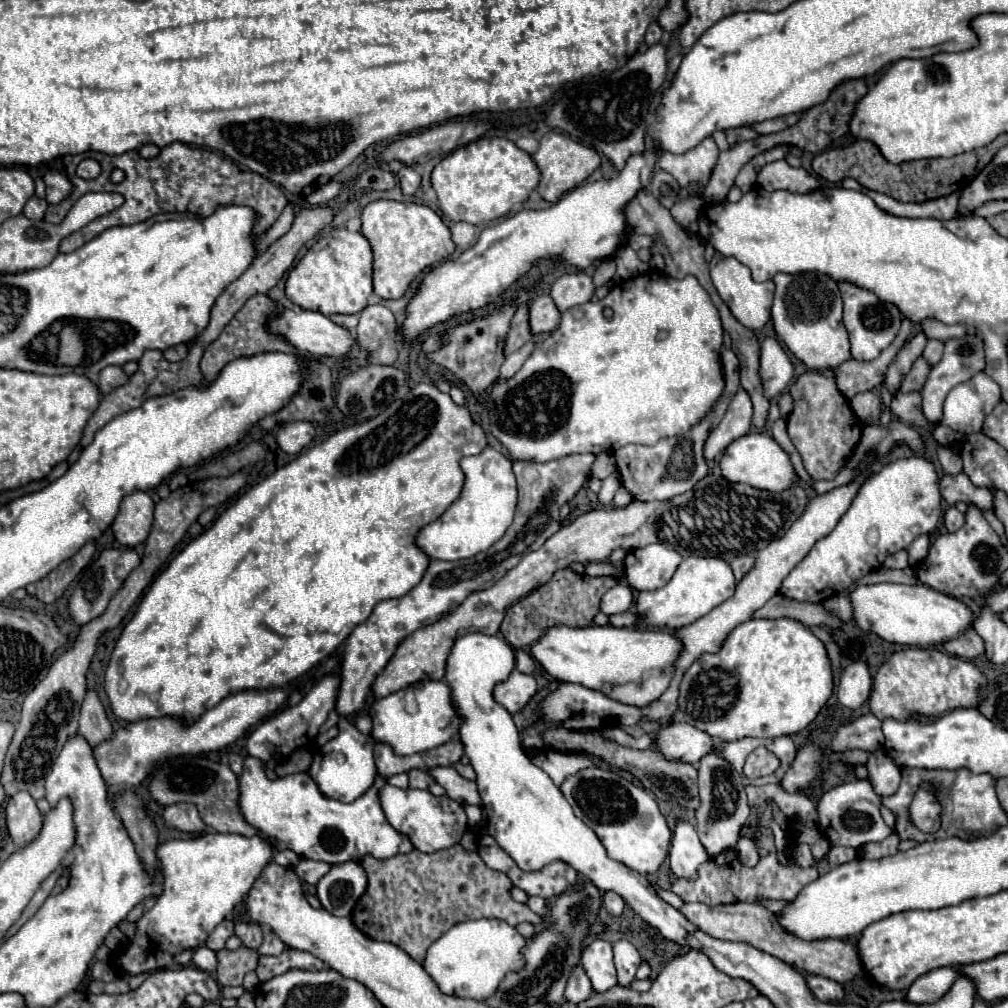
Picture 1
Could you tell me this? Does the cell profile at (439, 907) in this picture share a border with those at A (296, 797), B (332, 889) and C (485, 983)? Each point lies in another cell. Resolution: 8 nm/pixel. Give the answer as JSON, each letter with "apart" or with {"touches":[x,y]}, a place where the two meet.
{"A":{"touches":[385,858]},"B":{"touches":[364,889]},"C":{"touches":[462,921]}}

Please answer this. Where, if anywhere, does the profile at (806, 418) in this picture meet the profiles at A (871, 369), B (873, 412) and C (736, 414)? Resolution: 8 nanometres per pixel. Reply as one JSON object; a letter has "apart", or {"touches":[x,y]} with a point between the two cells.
{"A":{"touches":[839,390]},"B":{"touches":[854,412]},"C":"apart"}

